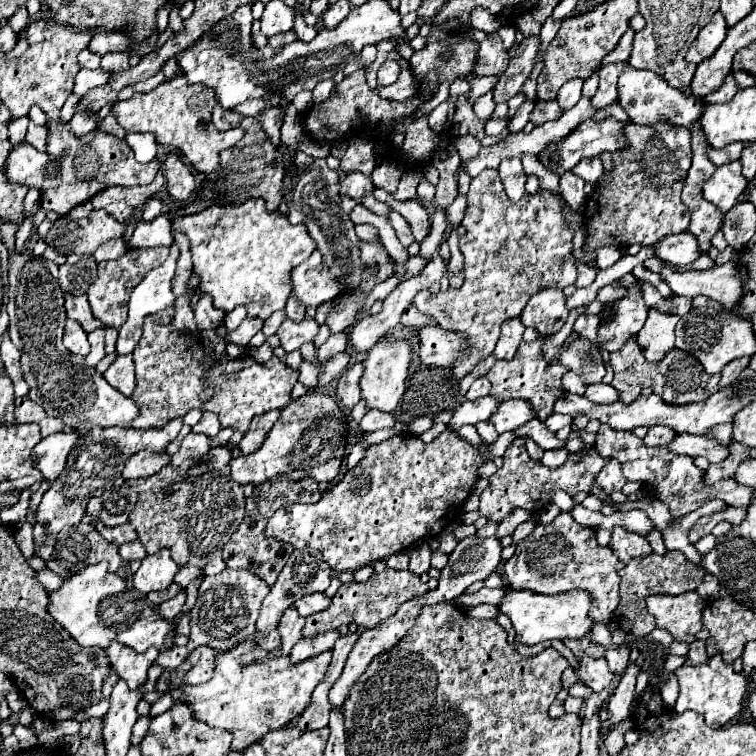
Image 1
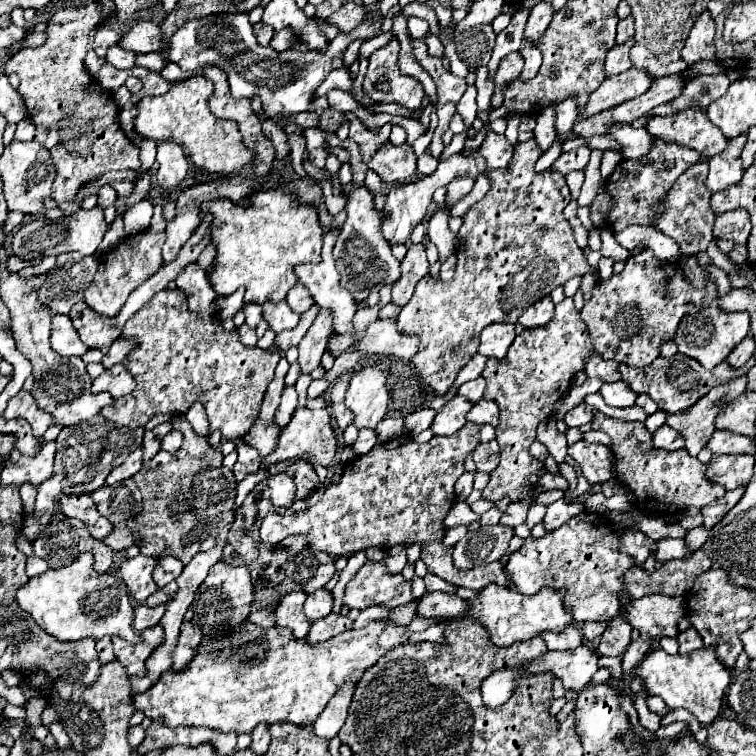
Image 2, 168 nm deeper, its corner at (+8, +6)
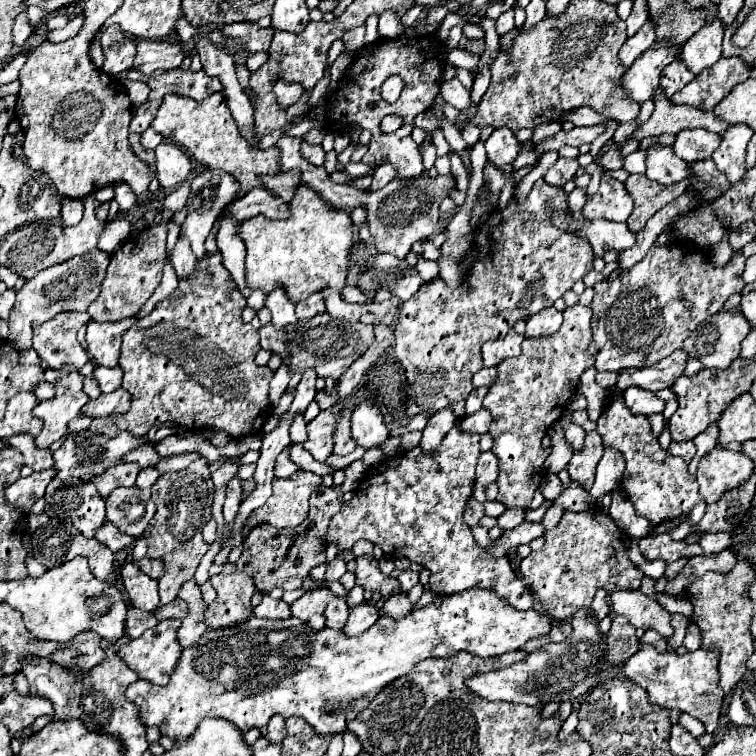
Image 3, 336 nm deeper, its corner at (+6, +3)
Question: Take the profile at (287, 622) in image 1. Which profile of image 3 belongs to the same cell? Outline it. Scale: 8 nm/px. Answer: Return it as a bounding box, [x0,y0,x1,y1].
[290,587,334,631]

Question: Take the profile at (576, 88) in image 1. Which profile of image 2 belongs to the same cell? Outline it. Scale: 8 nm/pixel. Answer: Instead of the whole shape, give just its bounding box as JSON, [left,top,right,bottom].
[534,106,556,150]

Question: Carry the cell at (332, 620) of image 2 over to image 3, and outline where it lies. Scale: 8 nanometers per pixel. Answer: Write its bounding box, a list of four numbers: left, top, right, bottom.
[342,603,378,637]

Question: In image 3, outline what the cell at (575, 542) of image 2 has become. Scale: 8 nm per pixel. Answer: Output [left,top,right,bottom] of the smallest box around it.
[520,511,644,621]

